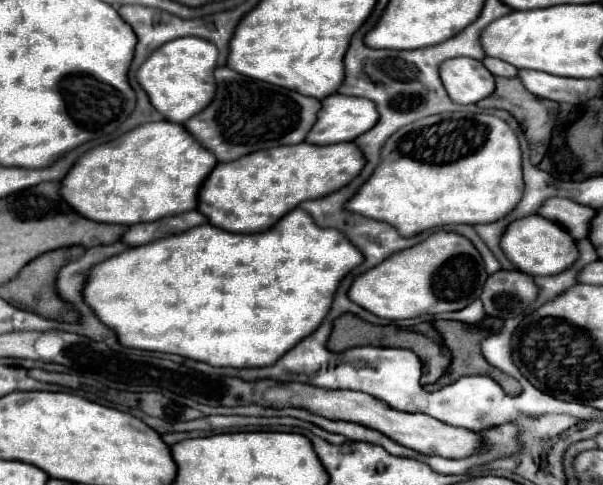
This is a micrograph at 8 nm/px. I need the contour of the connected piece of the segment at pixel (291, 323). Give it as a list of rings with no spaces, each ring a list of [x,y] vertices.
[[[298,207],[298,209],[292,209],[290,213],[286,213],[286,217],[282,217],[282,221],[278,221],[268,231],[254,233],[254,235],[230,233],[230,231],[224,231],[224,229],[218,229],[214,225],[204,223],[204,225],[192,227],[192,229],[178,233],[178,235],[170,235],[170,237],[150,241],[146,245],[130,247],[124,253],[118,253],[110,259],[90,267],[84,289],[82,289],[82,297],[86,299],[86,305],[94,311],[94,315],[98,315],[98,319],[116,333],[118,343],[122,347],[132,347],[132,349],[142,349],[142,351],[176,353],[176,355],[182,355],[182,357],[188,357],[194,361],[210,363],[214,367],[272,365],[274,361],[278,361],[278,357],[282,357],[282,353],[286,353],[286,349],[292,349],[302,337],[306,337],[306,333],[312,333],[322,323],[322,319],[330,311],[332,297],[334,297],[334,291],[336,291],[340,279],[360,263],[362,263],[362,253],[358,253],[358,249],[340,231],[320,229],[312,221],[312,217]]]

